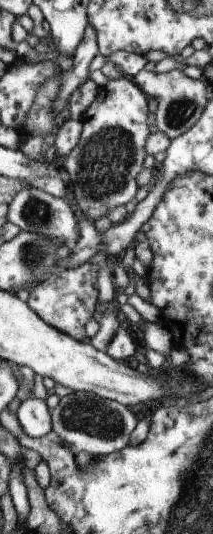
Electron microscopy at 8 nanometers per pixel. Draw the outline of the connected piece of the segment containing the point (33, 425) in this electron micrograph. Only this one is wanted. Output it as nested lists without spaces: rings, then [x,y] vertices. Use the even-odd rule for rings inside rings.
[[[38,396],[21,402],[16,415],[23,432],[29,436],[41,438],[52,430],[52,411],[47,407],[45,400]]]

